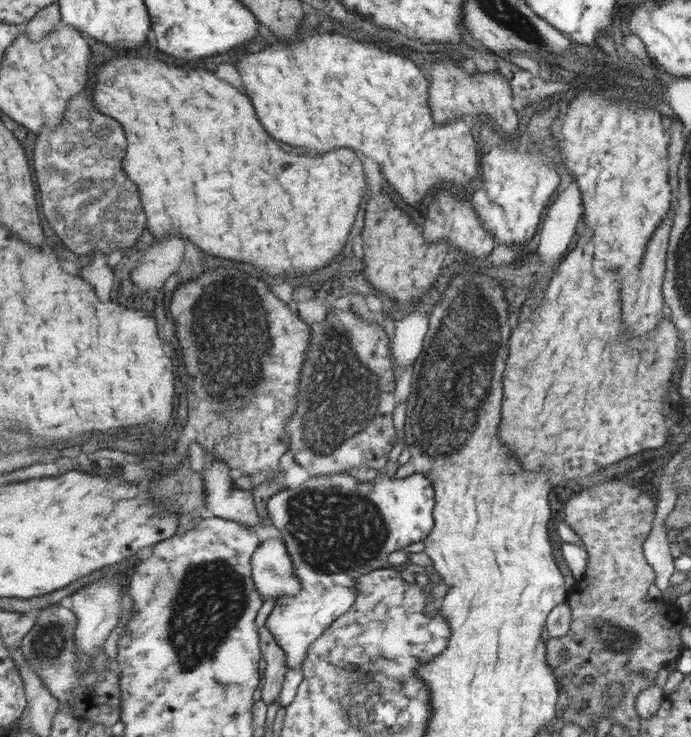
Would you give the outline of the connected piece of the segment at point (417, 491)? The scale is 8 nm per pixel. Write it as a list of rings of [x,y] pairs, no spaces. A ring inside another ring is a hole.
[[[347,472],[340,474],[334,473],[332,475],[316,475],[315,477],[310,476],[306,482],[302,482],[302,484],[295,488],[288,487],[287,489],[278,491],[278,493],[268,499],[266,508],[268,508],[270,520],[282,532],[282,538],[284,538],[283,544],[286,546],[287,554],[290,554],[290,558],[293,559],[294,571],[296,571],[300,582],[302,582],[300,591],[296,595],[282,595],[282,597],[276,599],[276,605],[265,623],[270,633],[274,634],[274,637],[277,638],[278,645],[282,646],[284,653],[286,653],[286,666],[288,666],[288,669],[292,669],[292,667],[302,666],[302,661],[306,659],[306,653],[308,653],[308,647],[322,635],[328,626],[353,609],[354,604],[357,602],[356,584],[358,584],[360,577],[379,569],[387,569],[388,554],[392,554],[394,550],[402,551],[402,548],[404,546],[408,547],[408,544],[424,541],[433,532],[434,487],[433,482],[424,473],[414,473],[404,478],[378,473],[373,480],[370,478],[369,481],[365,482],[356,480],[354,476],[348,475]]]

